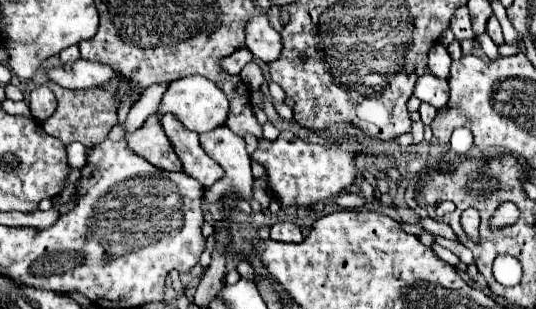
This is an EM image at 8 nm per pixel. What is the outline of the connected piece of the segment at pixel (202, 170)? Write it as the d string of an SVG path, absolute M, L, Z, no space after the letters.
M174 115L162 117L162 129L170 139L178 159L182 161L184 173L198 179L204 189L212 187L214 181L218 181L224 175L222 167L200 147L198 133L186 129Z

